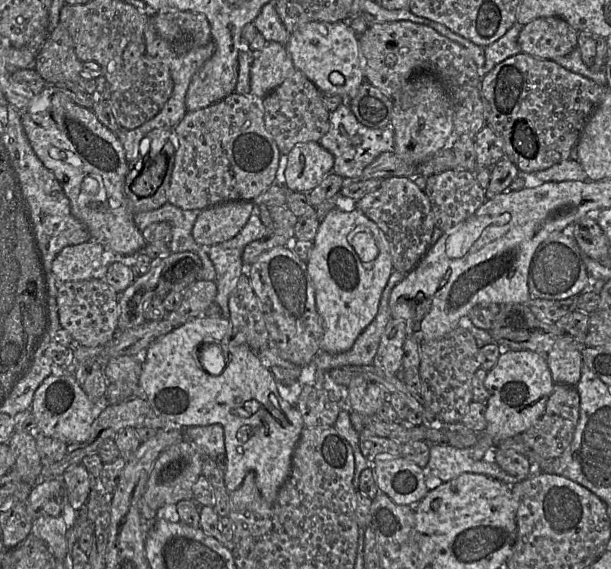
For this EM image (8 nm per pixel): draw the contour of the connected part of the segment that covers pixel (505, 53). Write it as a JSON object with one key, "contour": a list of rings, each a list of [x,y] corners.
{"contour":[[[515,22],[515,24],[500,39],[489,46],[484,47],[485,64],[482,68],[478,68],[480,77],[483,78],[498,63],[522,53],[518,43],[518,37],[523,26],[523,24]]]}

